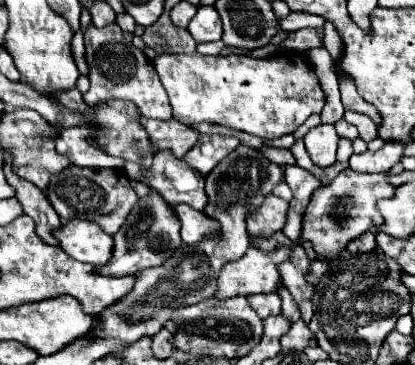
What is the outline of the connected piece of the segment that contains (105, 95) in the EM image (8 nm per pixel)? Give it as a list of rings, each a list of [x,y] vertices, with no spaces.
[[[90,24],[84,32],[86,40],[86,62],[90,66],[90,92],[84,94],[88,104],[98,104],[110,98],[132,100],[138,110],[148,118],[172,118],[172,108],[168,94],[152,66],[152,62],[144,56],[140,48],[128,42],[118,24],[110,24],[106,28],[94,28]]]

